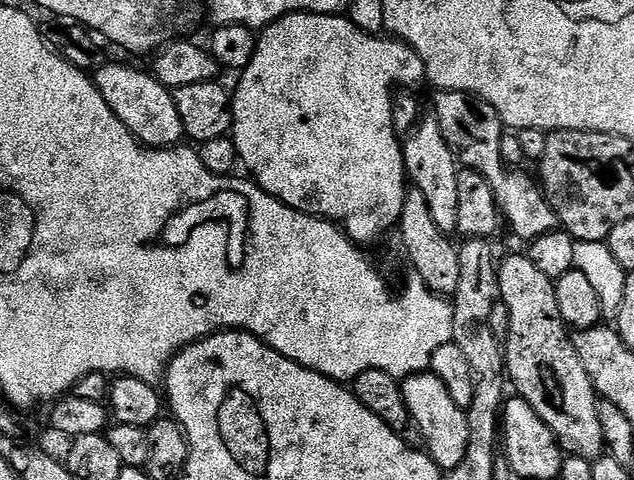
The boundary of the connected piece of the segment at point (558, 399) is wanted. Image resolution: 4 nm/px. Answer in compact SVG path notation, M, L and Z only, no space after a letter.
M529 255L510 256L503 259L498 266L498 290L501 303L508 306L508 314L512 318L510 337L504 341L506 350L506 370L509 383L521 399L528 401L532 410L544 418L548 430L556 434L563 453L579 456L588 461L599 459L607 451L604 438L604 426L600 426L598 413L598 392L592 386L592 378L588 370L584 370L584 362L574 349L571 329L560 318L560 305L556 303L554 281L542 273L537 266L532 266Z

